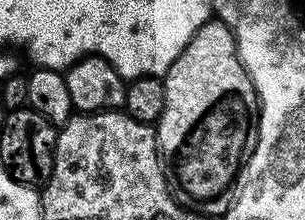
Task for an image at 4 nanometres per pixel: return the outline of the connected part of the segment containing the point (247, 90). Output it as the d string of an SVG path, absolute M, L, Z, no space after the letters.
M208 21L200 30L188 41L186 48L176 57L176 61L167 69L164 76L164 113L156 124L156 142L158 153L162 156L162 165L166 168L166 174L171 184L176 185L190 199L195 199L198 203L206 203L209 199L222 199L231 194L232 188L237 184L238 177L242 173L242 166L250 160L250 155L254 151L254 142L258 140L258 94L254 91L254 86L250 80L250 74L244 69L244 65L238 56L238 49L234 41L234 34L217 21Z

